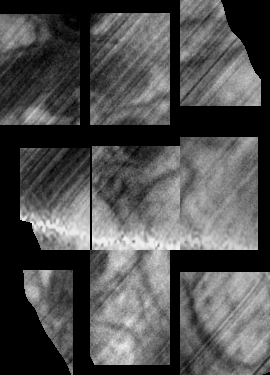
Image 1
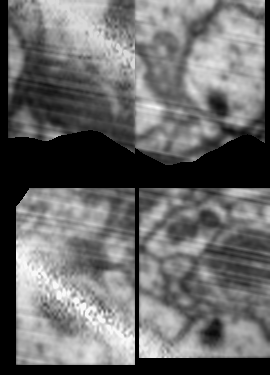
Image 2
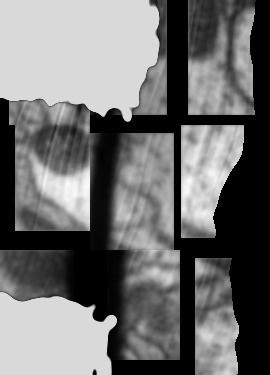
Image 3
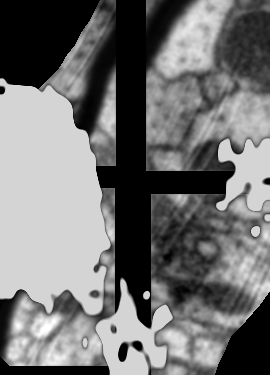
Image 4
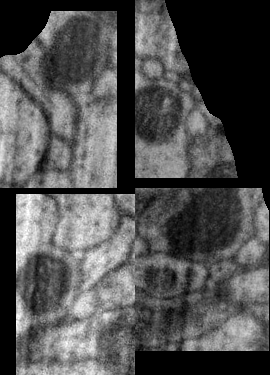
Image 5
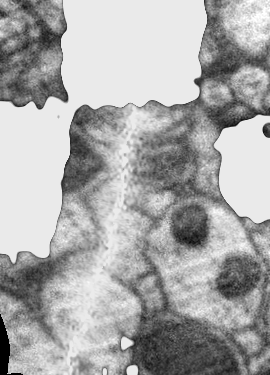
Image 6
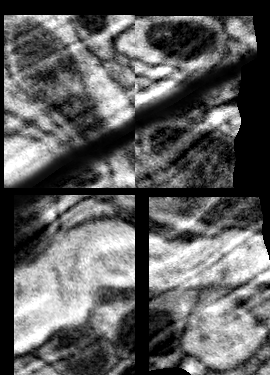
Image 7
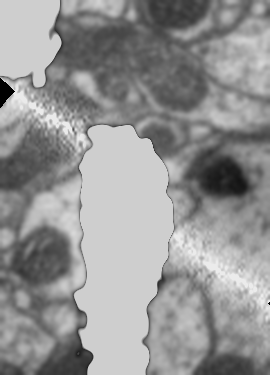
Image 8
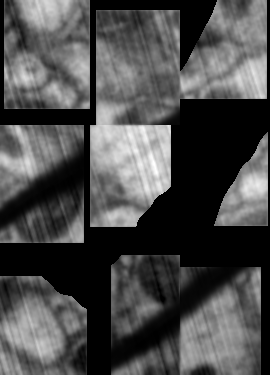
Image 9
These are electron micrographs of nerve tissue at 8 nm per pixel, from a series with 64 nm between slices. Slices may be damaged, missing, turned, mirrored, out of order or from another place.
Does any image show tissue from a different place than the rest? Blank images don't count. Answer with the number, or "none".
7

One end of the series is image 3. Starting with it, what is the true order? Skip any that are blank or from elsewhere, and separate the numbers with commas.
3, 1, 8, 5, 2, 9, 6, 4

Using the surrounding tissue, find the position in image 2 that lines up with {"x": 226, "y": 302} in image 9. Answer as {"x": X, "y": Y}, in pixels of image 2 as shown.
{"x": 225, "y": 23}

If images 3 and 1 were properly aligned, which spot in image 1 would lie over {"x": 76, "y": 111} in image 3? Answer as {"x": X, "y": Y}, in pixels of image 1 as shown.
{"x": 122, "y": 296}

